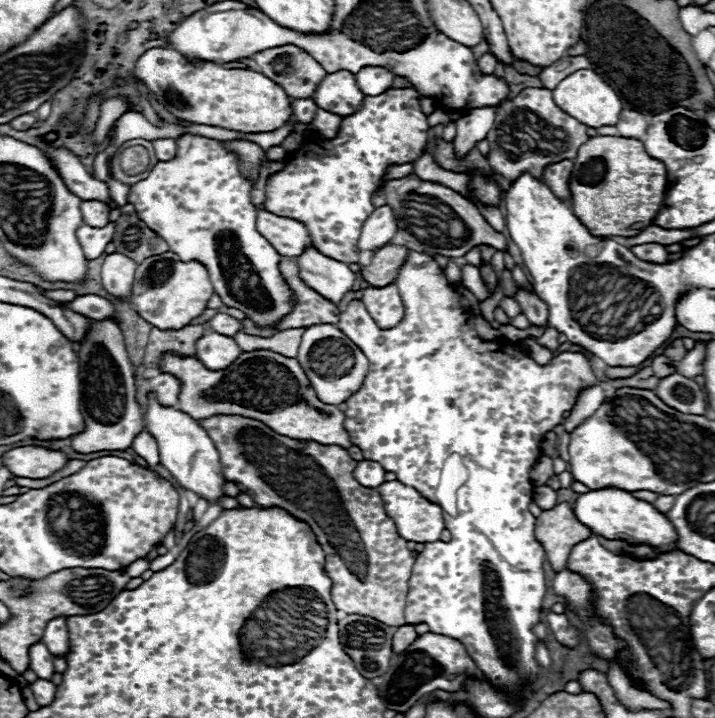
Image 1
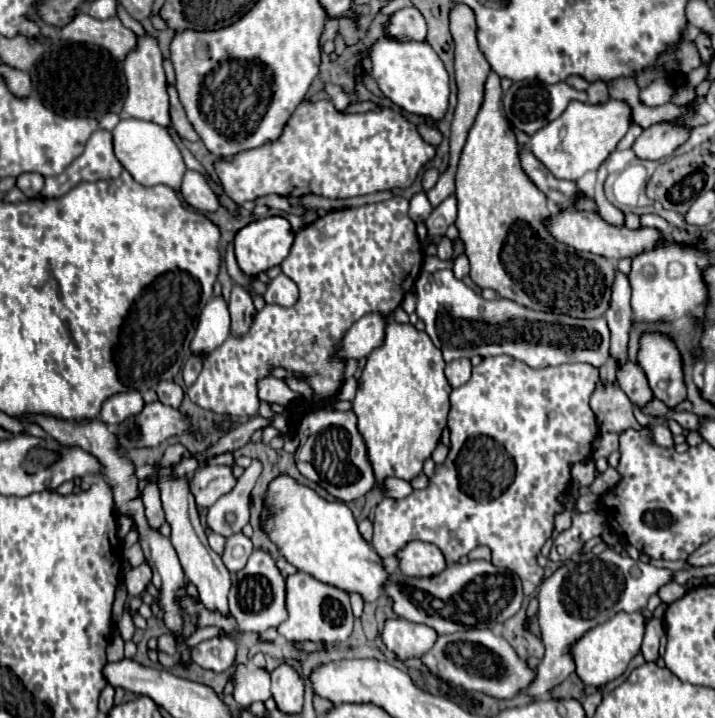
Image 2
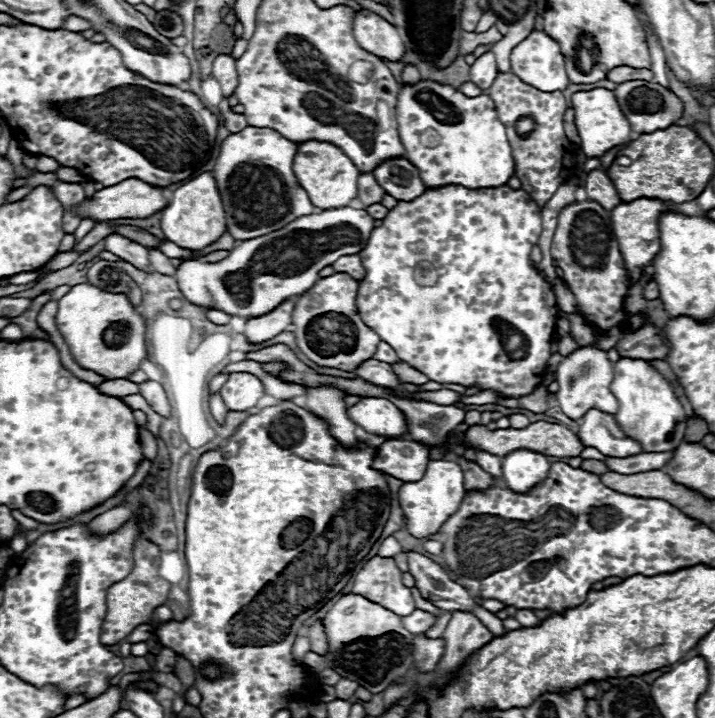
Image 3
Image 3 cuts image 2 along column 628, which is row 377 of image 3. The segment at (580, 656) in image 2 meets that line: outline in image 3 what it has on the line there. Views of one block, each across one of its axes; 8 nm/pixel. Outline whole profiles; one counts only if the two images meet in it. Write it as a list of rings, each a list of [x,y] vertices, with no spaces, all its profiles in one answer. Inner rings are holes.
[[[620,358],[614,366],[614,380],[610,386],[618,400],[618,412],[614,414],[626,436],[638,440],[644,452],[668,452],[674,450],[686,432],[686,416],[682,404],[674,396],[672,386],[644,360]]]

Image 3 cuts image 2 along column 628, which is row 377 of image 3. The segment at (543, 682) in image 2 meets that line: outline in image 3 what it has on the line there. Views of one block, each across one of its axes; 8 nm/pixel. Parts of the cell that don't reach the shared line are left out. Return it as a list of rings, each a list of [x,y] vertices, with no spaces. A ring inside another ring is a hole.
[[[598,346],[576,348],[570,356],[564,356],[564,360],[556,368],[556,382],[560,386],[556,394],[558,406],[572,420],[582,418],[590,408],[598,408],[608,414],[614,414],[618,410],[618,402],[614,394],[610,392],[612,364],[608,362],[606,352],[602,352]]]

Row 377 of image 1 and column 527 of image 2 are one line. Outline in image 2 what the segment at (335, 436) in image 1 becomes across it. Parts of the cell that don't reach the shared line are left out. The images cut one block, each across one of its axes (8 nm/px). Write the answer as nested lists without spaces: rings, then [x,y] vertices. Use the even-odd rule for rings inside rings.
[[[491,71],[484,86],[484,102],[476,116],[474,126],[468,132],[466,146],[460,154],[456,168],[456,198],[458,198],[458,220],[460,238],[466,246],[470,260],[470,278],[480,288],[494,288],[500,298],[514,300],[532,310],[560,312],[576,318],[604,316],[610,300],[610,286],[614,276],[614,264],[602,256],[588,252],[576,252],[566,244],[560,244],[548,236],[542,220],[550,216],[546,208],[546,196],[536,188],[520,164],[518,142],[514,130],[502,110],[502,88],[500,76]]]

